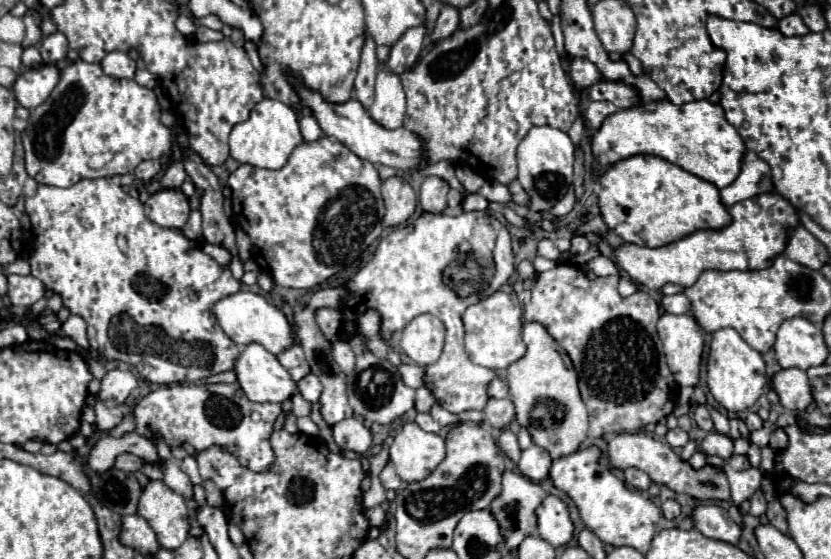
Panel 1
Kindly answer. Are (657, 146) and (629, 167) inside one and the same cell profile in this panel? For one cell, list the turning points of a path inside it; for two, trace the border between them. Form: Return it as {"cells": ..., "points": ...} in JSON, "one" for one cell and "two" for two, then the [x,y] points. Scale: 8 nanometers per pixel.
{"cells":"two","points":[[594,178],[612,164],[630,156],[637,156],[638,154],[659,156],[688,172]]}

